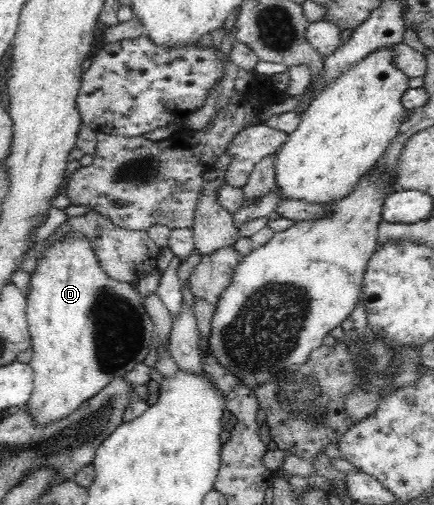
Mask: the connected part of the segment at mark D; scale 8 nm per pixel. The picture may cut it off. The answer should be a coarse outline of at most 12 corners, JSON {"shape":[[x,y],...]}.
{"shape":[[51,242],[26,318],[34,426],[143,362],[137,285],[92,242]]}

